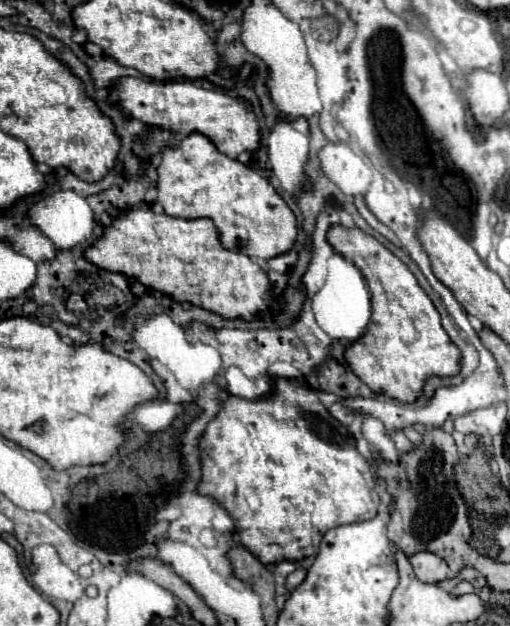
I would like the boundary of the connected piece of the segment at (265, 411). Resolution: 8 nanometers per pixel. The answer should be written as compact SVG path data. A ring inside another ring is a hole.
M278 379L274 395L260 401L230 397L224 411L206 427L200 447L204 455L198 493L216 499L232 515L240 529L240 543L266 565L314 557L322 541L316 537L324 537L328 529L376 517L380 499L374 491L374 471L368 459L356 451L356 441L328 413L316 391L296 381Z

